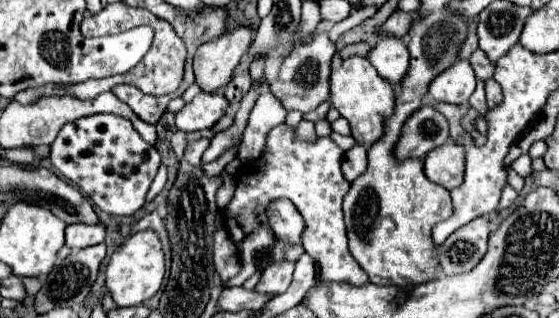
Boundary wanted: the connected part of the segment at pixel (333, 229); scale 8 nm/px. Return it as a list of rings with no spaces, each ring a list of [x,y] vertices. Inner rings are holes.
[[[282,123],[270,131],[264,155],[266,155],[266,167],[258,171],[250,167],[242,169],[242,173],[238,175],[240,181],[236,183],[234,199],[226,207],[226,229],[238,247],[242,267],[262,269],[258,265],[260,261],[258,255],[274,247],[274,233],[270,231],[266,219],[266,205],[274,199],[286,197],[296,205],[296,209],[304,217],[306,227],[303,233],[303,248],[318,263],[320,279],[348,281],[354,285],[368,283],[366,273],[358,267],[346,243],[342,197],[348,193],[350,183],[346,183],[340,171],[344,151],[330,137],[320,137],[312,143],[298,141],[294,137],[294,129]]]

